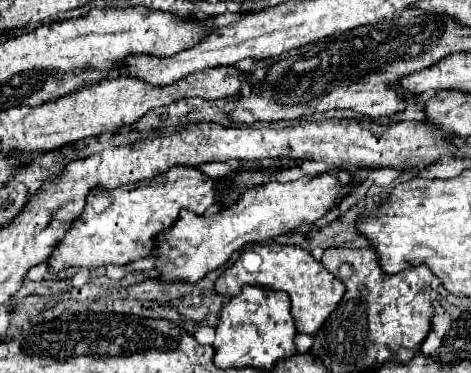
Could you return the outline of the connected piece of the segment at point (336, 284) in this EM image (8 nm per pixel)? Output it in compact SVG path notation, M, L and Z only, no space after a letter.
M254 244L252 248L247 247L238 260L230 268L226 268L226 272L216 280L214 288L224 296L236 296L240 294L244 284L288 292L292 300L296 330L306 334L314 334L320 330L324 320L332 314L332 310L346 292L344 284L336 276L332 276L318 260L314 260L310 252L300 246L282 244Z

